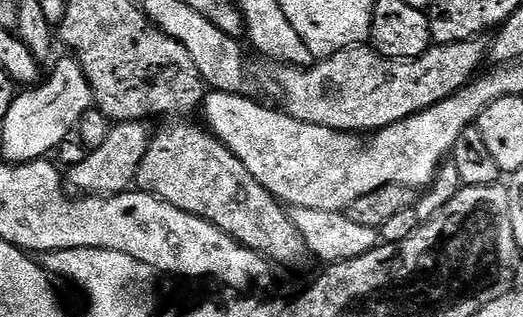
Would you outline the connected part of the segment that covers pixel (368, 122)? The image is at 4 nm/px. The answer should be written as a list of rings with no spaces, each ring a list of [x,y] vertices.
[[[477,37],[458,41],[457,43],[442,43],[428,48],[422,57],[417,59],[387,59],[375,51],[371,45],[347,47],[334,53],[328,59],[316,61],[312,67],[281,66],[276,75],[276,83],[280,86],[280,95],[284,98],[283,110],[293,115],[298,121],[310,125],[322,125],[335,131],[350,131],[353,133],[375,133],[384,127],[394,125],[420,111],[430,109],[442,101],[458,93],[477,78],[480,66],[486,63],[486,43]]]

